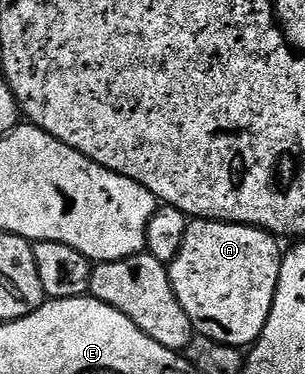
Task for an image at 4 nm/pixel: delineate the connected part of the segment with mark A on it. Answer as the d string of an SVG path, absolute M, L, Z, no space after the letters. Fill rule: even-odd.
M190 219L187 226L187 234L183 234L183 246L172 264L168 265L168 270L169 281L175 290L175 298L179 298L179 306L183 306L187 318L191 318L196 335L206 336L215 342L223 342L227 346L235 346L242 350L248 349L257 343L258 338L263 334L263 326L267 326L267 318L271 314L271 306L273 305L275 290L279 282L279 270L281 269L281 258L283 255L281 244L282 241L278 237L274 236L272 232L265 231L264 228L247 226L246 224L232 224L231 222L223 222L222 220Z

